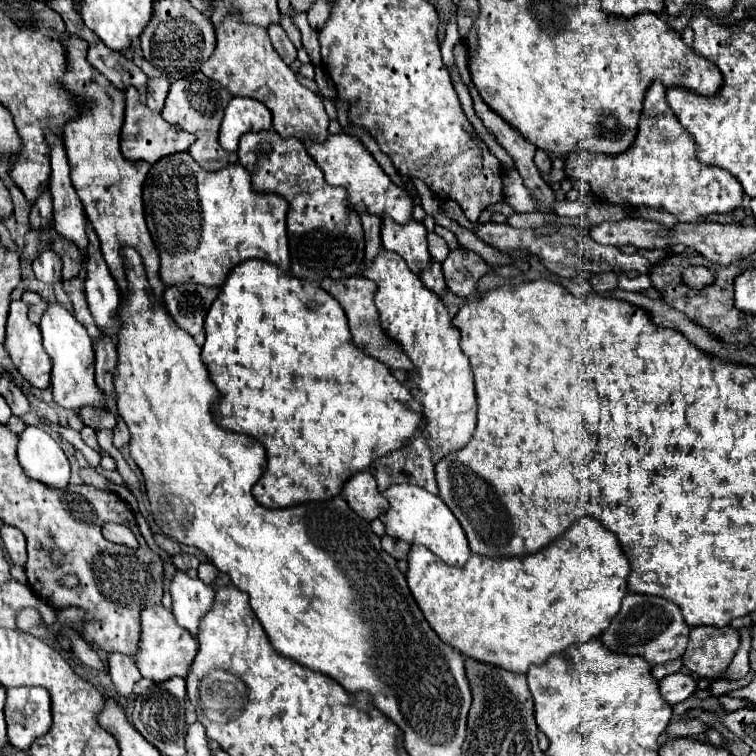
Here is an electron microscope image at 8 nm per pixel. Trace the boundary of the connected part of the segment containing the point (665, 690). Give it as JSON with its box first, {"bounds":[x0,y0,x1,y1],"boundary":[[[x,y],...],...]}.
{"bounds":[660,672,696,704],"boundary":[[[676,672],[660,680],[660,694],[666,700],[666,704],[678,704],[692,696],[694,690],[696,690],[694,678],[684,672]]]}

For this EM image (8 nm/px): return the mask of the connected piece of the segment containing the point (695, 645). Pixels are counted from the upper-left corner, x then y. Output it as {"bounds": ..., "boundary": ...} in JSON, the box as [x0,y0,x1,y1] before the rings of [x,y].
{"bounds":[682,628,740,681],"boundary":[[[692,628],[682,664],[701,678],[717,681],[724,679],[724,672],[728,670],[738,648],[740,634],[736,628]]]}

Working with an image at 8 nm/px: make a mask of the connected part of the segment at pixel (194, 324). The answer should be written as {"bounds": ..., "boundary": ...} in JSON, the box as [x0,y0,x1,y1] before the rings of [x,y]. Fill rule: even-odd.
{"bounds":[164,284,218,336],"boundary":[[[178,284],[166,288],[164,304],[178,326],[196,336],[198,332],[202,332],[206,312],[216,300],[218,292],[218,288],[204,288],[198,284]]]}

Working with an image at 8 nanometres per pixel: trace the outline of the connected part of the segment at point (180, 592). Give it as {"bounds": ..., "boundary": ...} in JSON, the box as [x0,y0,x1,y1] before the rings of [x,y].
{"bounds":[170,572,214,638],"boundary":[[[178,572],[170,584],[170,594],[176,622],[196,638],[202,616],[214,604],[214,588],[198,578],[188,578],[184,572]]]}

